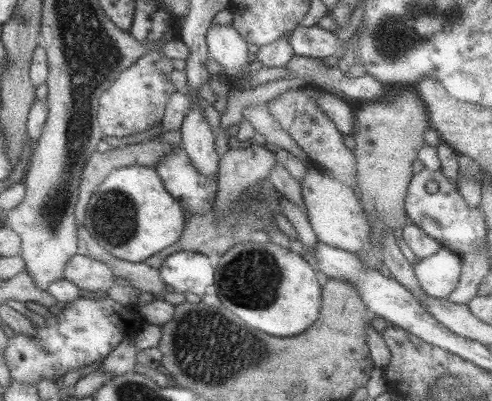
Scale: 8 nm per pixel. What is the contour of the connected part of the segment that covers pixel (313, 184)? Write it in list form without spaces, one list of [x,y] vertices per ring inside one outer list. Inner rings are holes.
[[[313,163],[307,164],[306,168],[305,177],[300,181],[301,196],[318,242],[353,253],[368,250],[371,247],[371,228],[353,191]]]

